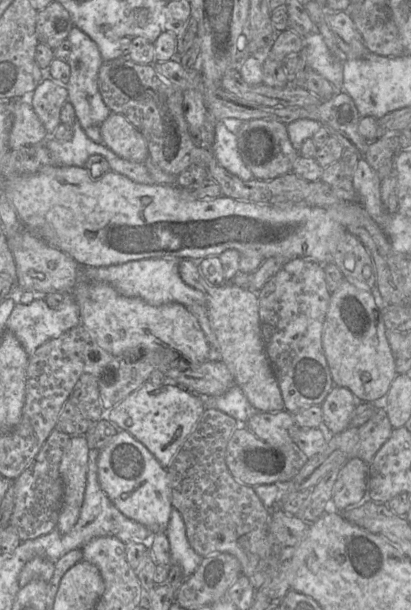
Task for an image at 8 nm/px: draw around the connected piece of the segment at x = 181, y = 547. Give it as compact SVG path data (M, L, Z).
M175 508L171 511L166 535L170 544L172 564L180 565L184 577L188 578L195 572L203 557L198 555L191 547L182 514Z

